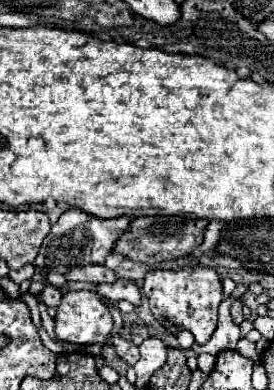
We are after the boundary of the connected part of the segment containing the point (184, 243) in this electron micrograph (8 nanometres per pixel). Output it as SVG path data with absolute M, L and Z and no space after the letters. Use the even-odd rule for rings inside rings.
M135 217L129 223L129 229L125 229L117 239L113 253L123 255L125 259L135 263L157 267L163 261L193 253L203 241L203 231L207 223L209 221L205 219L183 219L183 217Z

